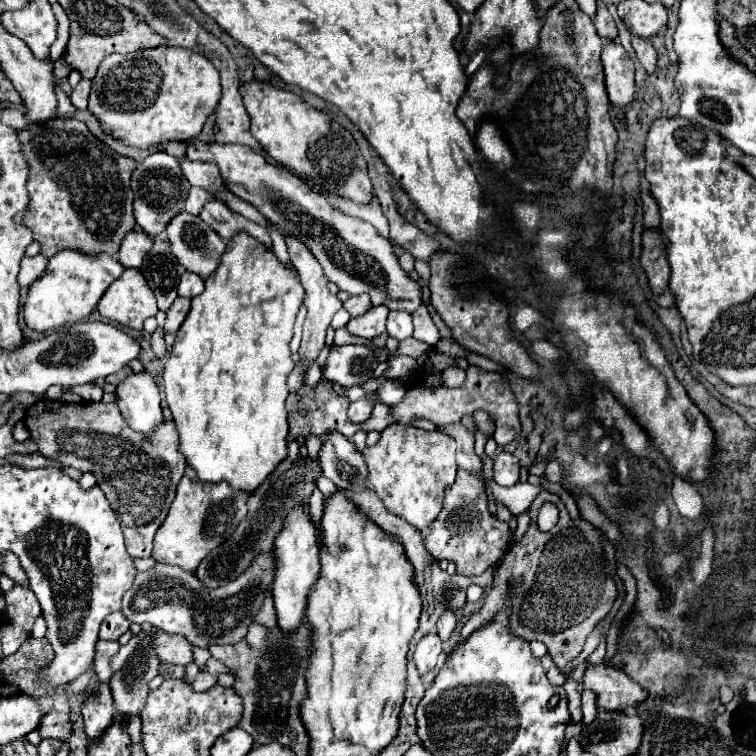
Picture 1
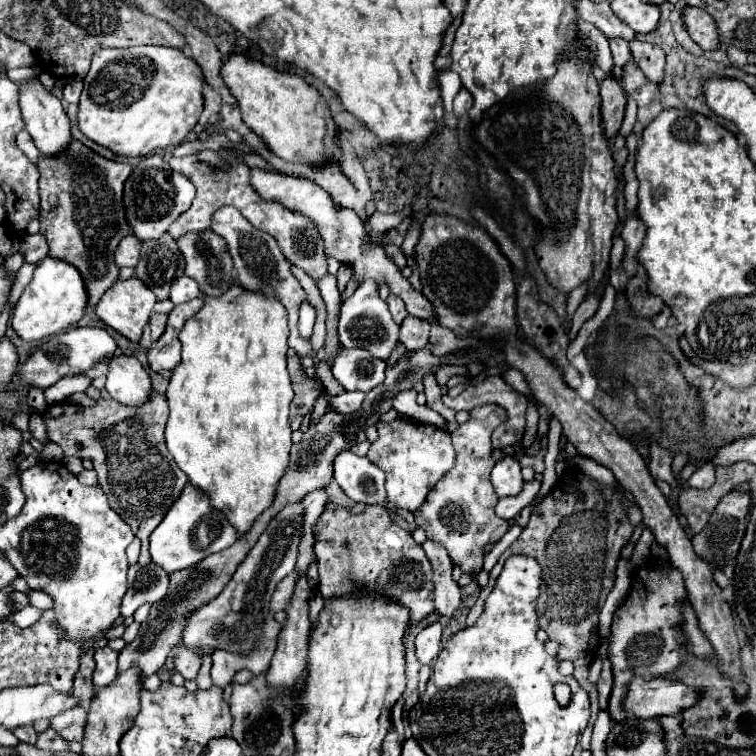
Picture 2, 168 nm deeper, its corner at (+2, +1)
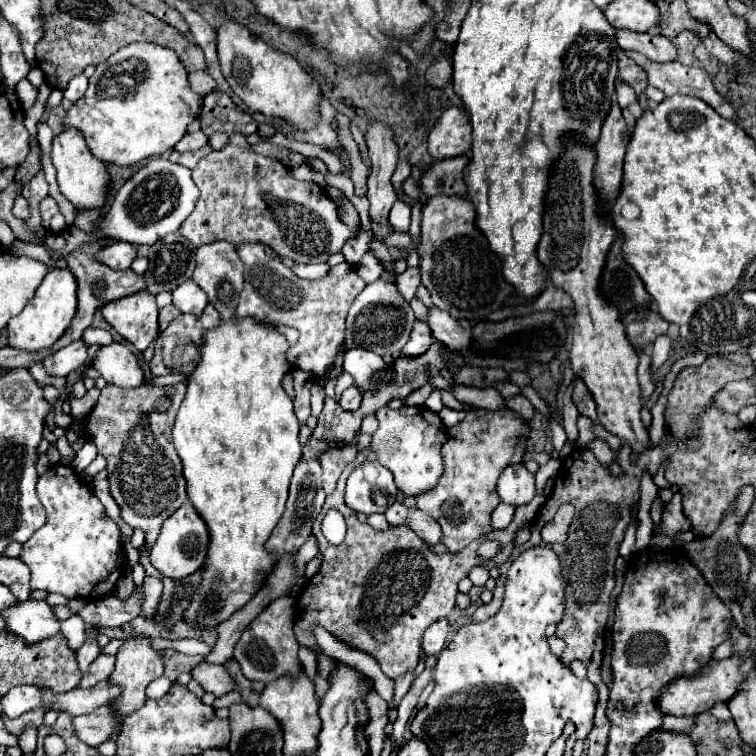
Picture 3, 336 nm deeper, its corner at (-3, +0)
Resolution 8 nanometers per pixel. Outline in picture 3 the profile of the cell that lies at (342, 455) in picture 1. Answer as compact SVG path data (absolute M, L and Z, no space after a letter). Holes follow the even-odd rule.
M363 462L347 478L345 504L353 512L383 514L397 498L393 474L379 462Z

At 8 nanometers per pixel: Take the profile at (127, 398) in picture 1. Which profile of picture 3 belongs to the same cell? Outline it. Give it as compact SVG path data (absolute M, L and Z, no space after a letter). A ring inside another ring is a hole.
M111 342L99 348L91 366L107 380L121 388L135 388L143 384L143 370L137 356L123 344Z

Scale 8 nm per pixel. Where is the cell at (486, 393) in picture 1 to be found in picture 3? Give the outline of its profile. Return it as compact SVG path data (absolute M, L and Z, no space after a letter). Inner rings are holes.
M515 396L515 398L511 398L511 400L507 400L507 406L509 408L513 408L513 410L517 410L517 414L525 420L525 422L529 422L531 418L533 418L533 414L535 414L535 408L533 408L533 404L525 398L525 396Z

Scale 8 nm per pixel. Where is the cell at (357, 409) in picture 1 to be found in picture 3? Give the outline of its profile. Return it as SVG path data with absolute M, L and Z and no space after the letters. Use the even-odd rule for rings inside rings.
M355 386L347 388L347 390L343 392L339 404L343 406L343 410L357 410L357 408L361 406L361 394L359 394L359 390L357 390Z

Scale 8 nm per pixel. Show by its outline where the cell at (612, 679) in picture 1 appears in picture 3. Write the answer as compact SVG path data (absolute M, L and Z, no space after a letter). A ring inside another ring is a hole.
M739 654L727 658L727 660L711 660L707 666L703 666L703 670L699 670L695 676L685 676L685 678L677 678L673 680L661 694L657 706L661 712L665 714L673 714L673 716L697 716L703 712L709 712L719 700L727 702L729 698L733 698L737 694L737 686L743 682L743 674L741 674L741 660Z

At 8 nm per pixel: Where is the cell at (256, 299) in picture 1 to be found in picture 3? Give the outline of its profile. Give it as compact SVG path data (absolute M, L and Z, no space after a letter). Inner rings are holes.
M253 318L221 322L219 328L209 330L203 338L201 362L189 376L189 388L175 420L173 446L183 462L187 498L207 522L211 536L201 584L191 594L189 608L183 612L183 620L199 630L215 630L233 612L247 604L253 594L261 590L265 574L271 572L275 564L273 552L265 548L265 542L285 510L289 480L301 458L301 444L297 440L299 420L295 418L291 398L281 386L281 378L289 372L285 358L287 346L283 334L275 332L273 326L263 328Z

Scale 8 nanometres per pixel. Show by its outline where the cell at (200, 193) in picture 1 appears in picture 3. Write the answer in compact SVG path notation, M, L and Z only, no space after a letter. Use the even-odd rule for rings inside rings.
M233 132L229 136L229 144L223 150L207 154L193 170L193 180L201 194L195 204L195 210L181 224L181 232L197 246L219 240L231 244L261 242L267 244L279 256L287 256L293 262L325 262L329 258L329 252L339 252L351 236L351 230L339 220L335 202L329 198L325 188L315 182L299 182L279 160L255 154L245 134Z

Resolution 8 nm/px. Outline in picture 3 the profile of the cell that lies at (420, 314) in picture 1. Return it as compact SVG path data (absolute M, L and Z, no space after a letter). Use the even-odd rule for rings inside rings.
M415 322L413 326L413 332L411 332L411 338L409 342L403 346L403 354L405 356L421 356L431 344L433 344L433 334L431 334L431 328L425 324L425 322Z

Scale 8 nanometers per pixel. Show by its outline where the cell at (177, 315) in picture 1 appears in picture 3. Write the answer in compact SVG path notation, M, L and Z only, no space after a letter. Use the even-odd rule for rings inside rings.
M209 304L203 314L199 316L191 316L191 314L181 314L179 318L175 318L155 340L155 356L151 360L151 372L153 376L163 376L163 374L171 374L171 372L183 372L189 374L197 362L201 360L201 344L203 344L203 336L207 330L213 330L221 324L219 312Z

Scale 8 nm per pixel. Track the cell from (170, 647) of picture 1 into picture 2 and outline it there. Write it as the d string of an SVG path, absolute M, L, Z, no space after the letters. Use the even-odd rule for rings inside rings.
M178 645L174 665L176 665L176 671L180 671L184 679L196 679L198 669L202 665L202 657L200 657L200 653L196 653L184 645Z

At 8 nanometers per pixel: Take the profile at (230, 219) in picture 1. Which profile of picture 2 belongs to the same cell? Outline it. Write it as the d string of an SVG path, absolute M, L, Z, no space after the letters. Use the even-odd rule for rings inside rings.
M234 207L218 209L218 213L212 215L210 229L226 239L228 251L230 251L230 255L234 259L234 269L236 269L238 283L244 285L246 289L262 289L264 293L276 295L282 301L282 305L286 307L289 317L289 347L294 349L298 355L312 355L312 345L308 345L308 341L300 339L300 333L298 333L298 327L296 327L298 307L300 307L300 303L304 301L306 295L304 295L304 289L300 287L298 279L292 275L290 263L282 255L276 239L266 235L264 231L258 231L256 227L252 227L250 221L246 217L242 217L242 213L238 213Z

